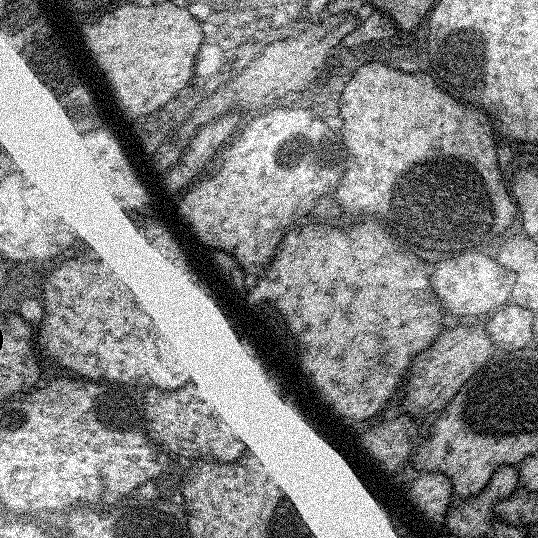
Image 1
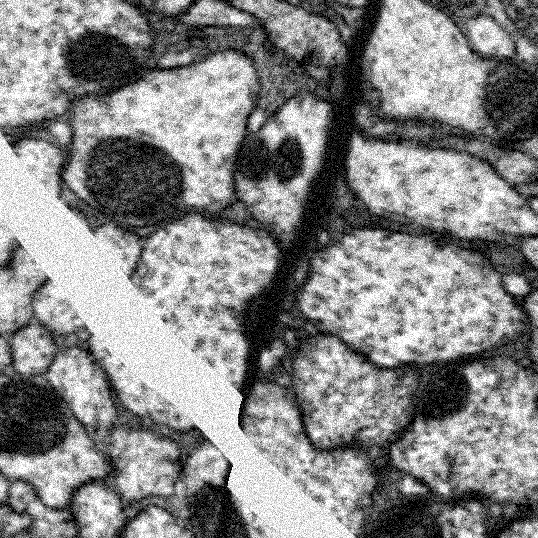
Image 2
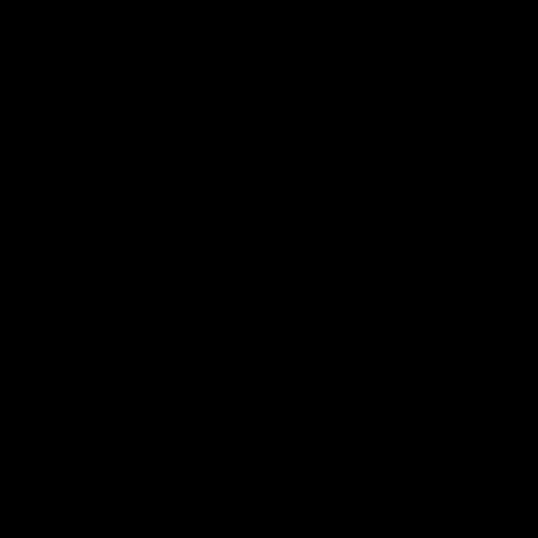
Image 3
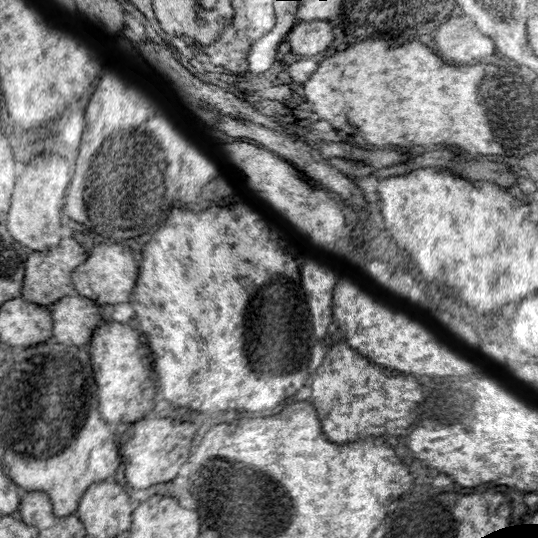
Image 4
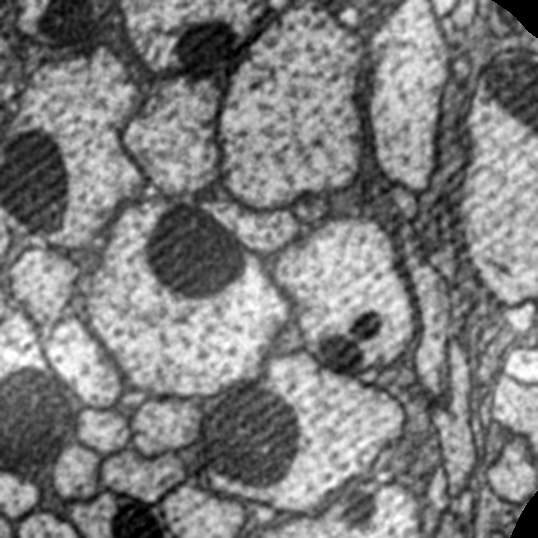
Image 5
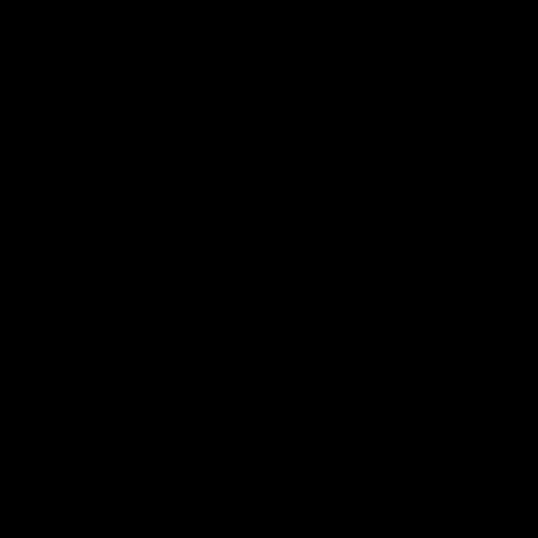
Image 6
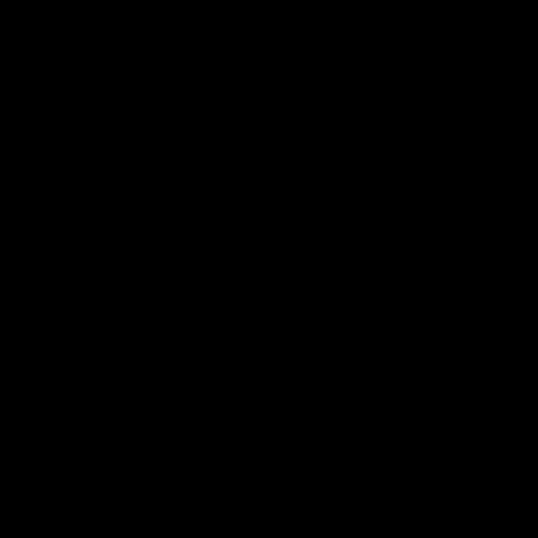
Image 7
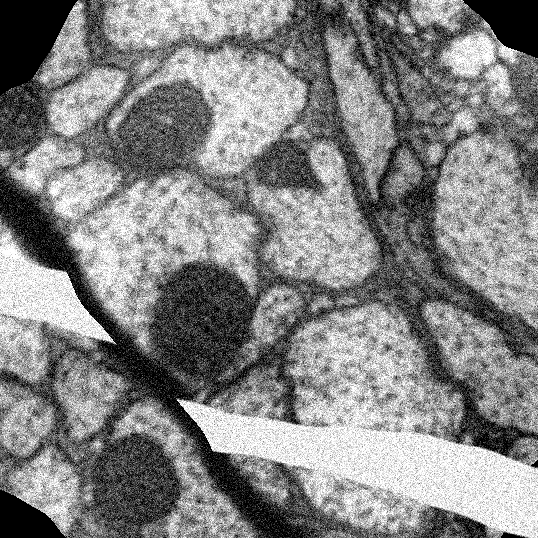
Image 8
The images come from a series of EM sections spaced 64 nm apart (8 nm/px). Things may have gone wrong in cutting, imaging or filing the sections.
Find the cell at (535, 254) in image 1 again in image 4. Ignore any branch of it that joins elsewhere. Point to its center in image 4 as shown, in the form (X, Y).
(47, 270)

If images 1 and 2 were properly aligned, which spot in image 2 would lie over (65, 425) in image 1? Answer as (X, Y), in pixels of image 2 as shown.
(494, 408)

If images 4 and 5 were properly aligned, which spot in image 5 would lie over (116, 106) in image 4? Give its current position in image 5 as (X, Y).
(298, 487)

